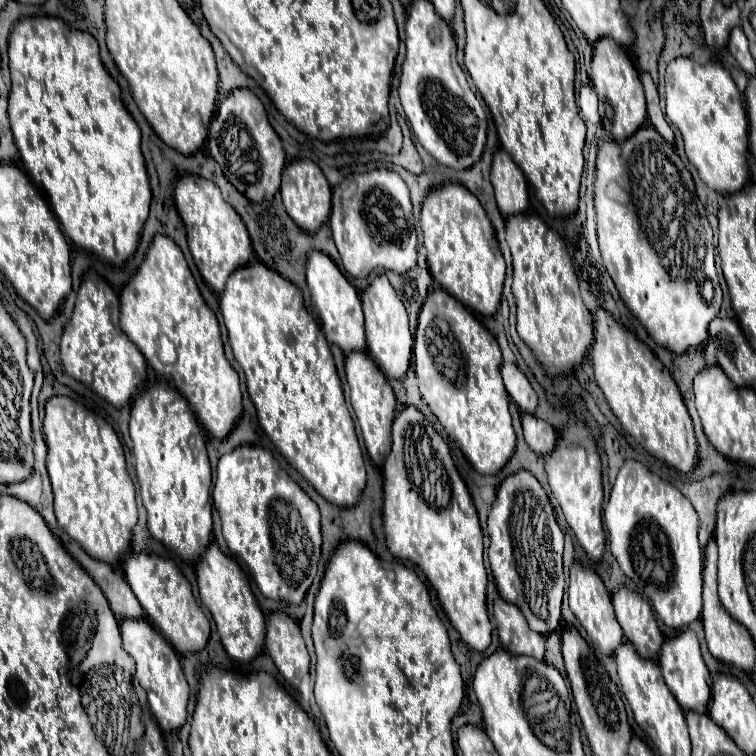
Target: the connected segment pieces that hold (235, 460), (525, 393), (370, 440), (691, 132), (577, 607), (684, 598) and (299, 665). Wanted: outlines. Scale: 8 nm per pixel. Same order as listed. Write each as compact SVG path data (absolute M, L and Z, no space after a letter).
M249 444L239 446L219 458L213 502L221 514L223 538L231 554L239 556L247 564L261 594L277 602L287 602L293 606L301 604L317 574L317 562L321 556L321 514L317 504L285 474L269 450Z
M503 364L501 374L503 374L503 382L511 400L519 406L521 412L533 414L537 408L537 394L531 388L525 374L515 364Z
M351 352L347 356L345 376L347 376L347 384L349 384L351 406L355 410L357 420L359 420L367 454L369 454L371 462L377 468L381 468L381 464L383 464L383 460L391 448L391 424L395 418L395 408L397 408L395 394L393 394L387 378L385 378L385 374L377 368L377 364L373 364L373 360L365 352Z
M675 58L665 70L667 118L681 130L685 154L701 180L715 192L739 192L749 178L749 122L743 96L721 62L699 64L693 58Z
M575 562L571 566L571 572L569 572L567 596L569 596L571 612L581 622L581 626L585 628L585 632L589 636L589 644L593 648L597 648L599 652L603 652L603 654L613 654L615 648L623 642L623 632L621 632L621 626L615 620L611 596L605 590L605 586L603 586L601 578L597 576L597 572L591 570L591 568L583 568L579 562Z
M625 460L611 486L609 500L603 504L603 522L609 536L611 552L623 570L623 574L635 584L635 590L643 594L655 614L669 628L683 628L701 616L701 570L703 550L697 540L699 518L691 502L673 484L665 482L637 460Z
M283 612L271 614L267 620L265 646L279 674L291 686L297 686L297 682L309 672L309 652L297 622Z

